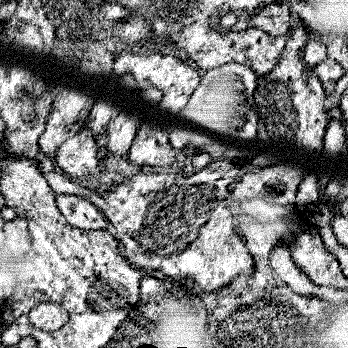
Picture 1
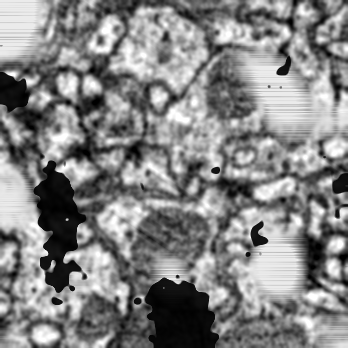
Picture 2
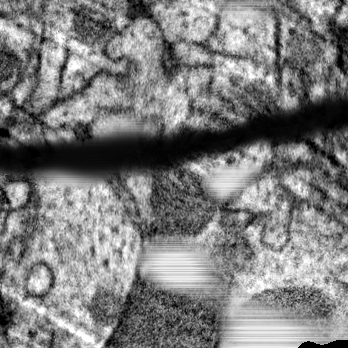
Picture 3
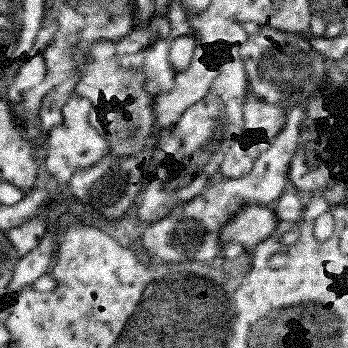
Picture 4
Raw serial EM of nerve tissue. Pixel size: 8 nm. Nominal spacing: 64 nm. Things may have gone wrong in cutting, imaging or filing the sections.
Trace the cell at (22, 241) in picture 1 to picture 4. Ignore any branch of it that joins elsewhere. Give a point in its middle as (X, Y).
(26, 239)

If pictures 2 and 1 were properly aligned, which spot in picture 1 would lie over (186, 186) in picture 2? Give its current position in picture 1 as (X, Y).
(193, 163)

